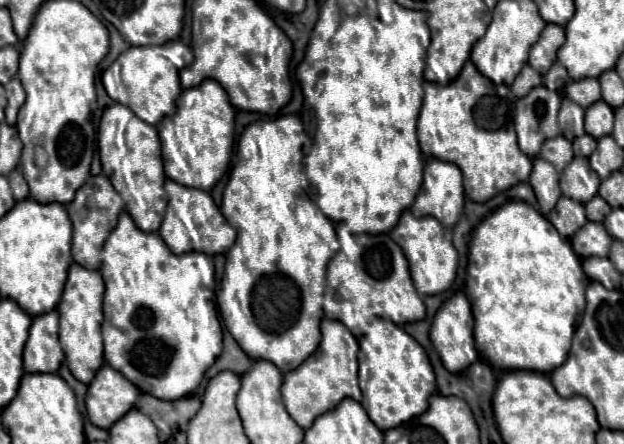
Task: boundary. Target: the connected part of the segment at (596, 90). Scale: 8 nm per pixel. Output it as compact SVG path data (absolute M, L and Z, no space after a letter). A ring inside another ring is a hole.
M582 78L582 80L570 82L566 86L566 96L578 106L588 108L590 104L600 100L600 84L596 78Z

